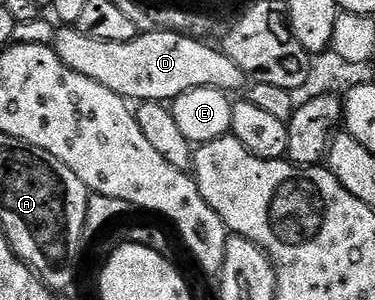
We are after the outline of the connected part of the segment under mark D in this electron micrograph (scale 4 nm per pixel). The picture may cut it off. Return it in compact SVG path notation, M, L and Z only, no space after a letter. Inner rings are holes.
M64 25L55 32L54 46L58 57L72 71L106 85L123 99L140 103L162 103L178 98L190 89L218 89L235 93L246 83L246 76L219 46L211 47L203 38L161 30L145 35L136 34L130 41L98 41L86 37L75 26Z

